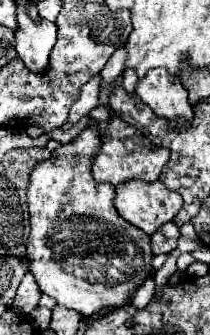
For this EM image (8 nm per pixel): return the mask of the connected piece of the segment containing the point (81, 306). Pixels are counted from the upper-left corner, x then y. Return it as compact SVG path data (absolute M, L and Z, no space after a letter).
M95 124L87 126L73 142L59 146L51 152L51 158L39 162L29 176L27 204L31 214L31 234L29 234L29 260L31 272L47 296L55 298L59 306L73 308L83 316L91 316L105 306L125 306L129 296L143 284L149 276L153 252L149 246L149 236L143 234L133 224L125 222L115 206L115 186L99 184L91 176L91 158L99 146L99 130Z

